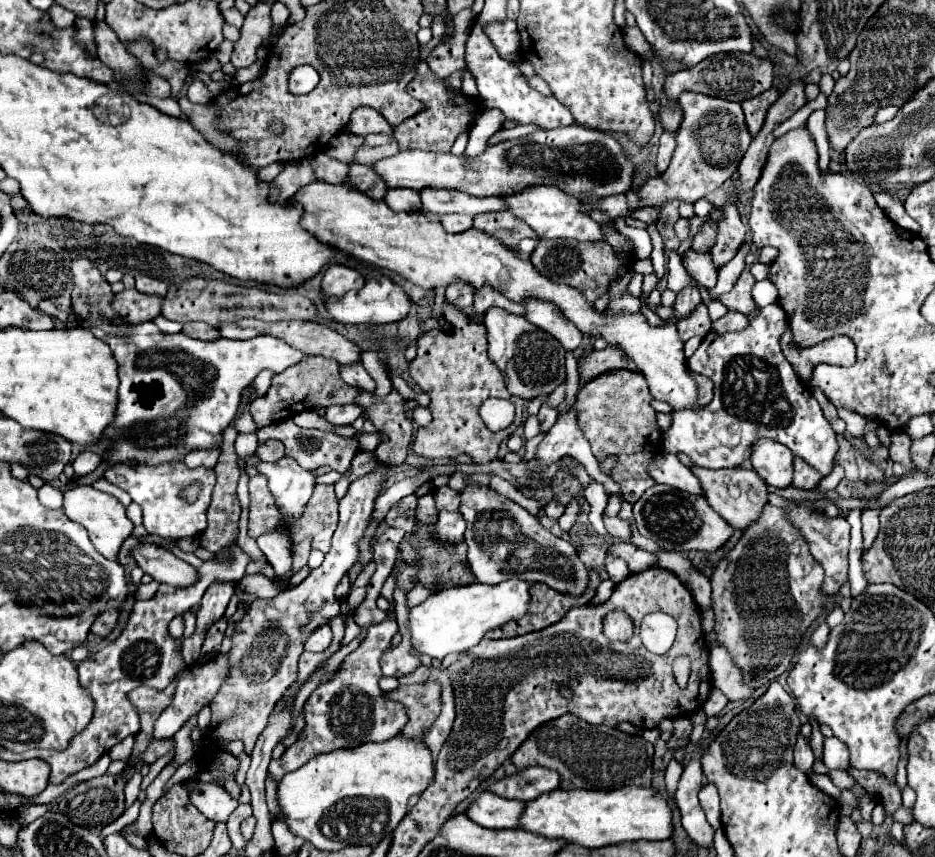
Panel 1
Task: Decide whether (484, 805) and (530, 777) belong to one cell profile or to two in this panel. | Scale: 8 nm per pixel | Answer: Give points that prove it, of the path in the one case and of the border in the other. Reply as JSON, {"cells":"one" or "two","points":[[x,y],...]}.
{"cells":"two","points":[[490,790],[491,792],[494,792],[495,794],[502,796],[503,798],[508,798],[509,800],[518,800],[525,803]]}

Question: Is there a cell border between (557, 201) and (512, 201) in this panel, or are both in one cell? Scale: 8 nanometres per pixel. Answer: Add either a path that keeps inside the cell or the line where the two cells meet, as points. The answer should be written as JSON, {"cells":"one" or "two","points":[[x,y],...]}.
{"cells":"one","points":[[533,198]]}

